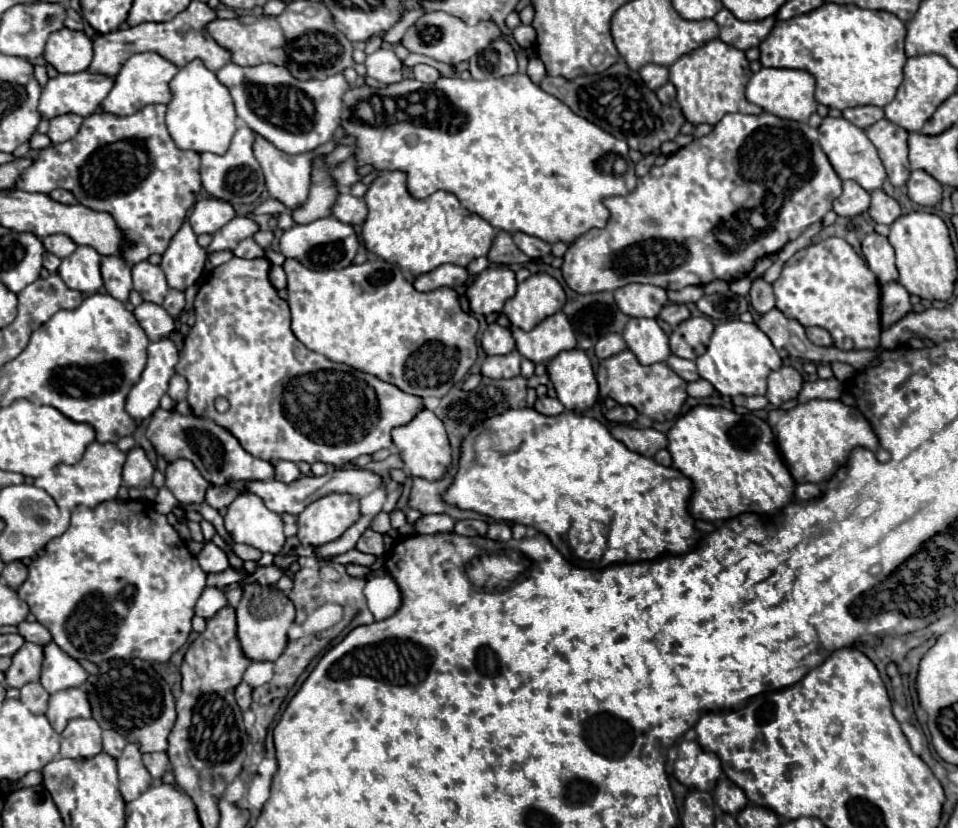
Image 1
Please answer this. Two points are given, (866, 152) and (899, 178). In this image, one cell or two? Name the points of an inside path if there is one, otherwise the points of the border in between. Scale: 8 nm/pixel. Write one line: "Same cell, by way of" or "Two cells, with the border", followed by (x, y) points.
Two cells, with the border (866, 131), (869, 140), (873, 143), (873, 146), (877, 148), (879, 158), (881, 158), (881, 162), (885, 167), (886, 181)

